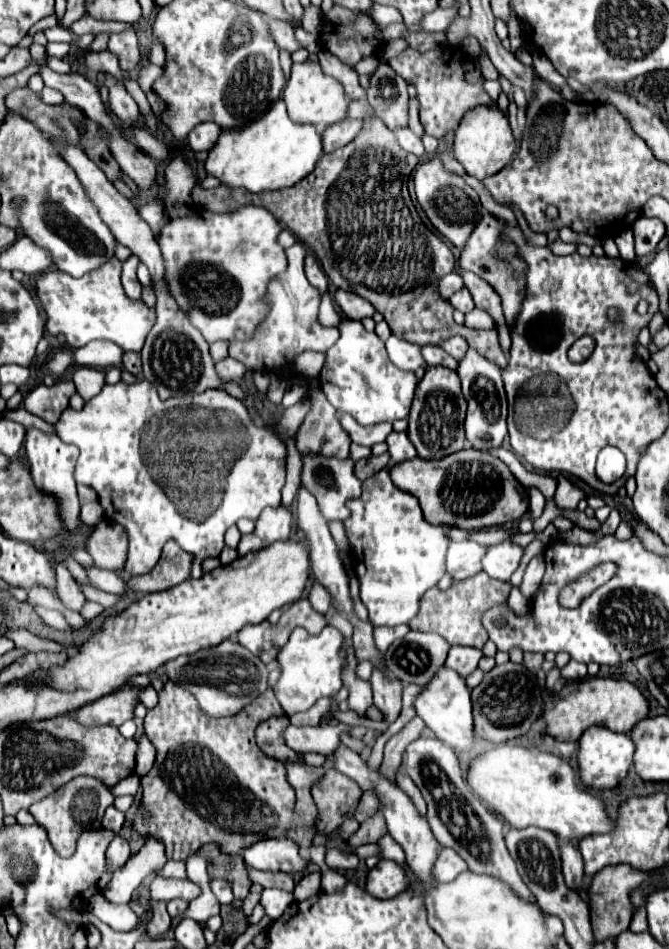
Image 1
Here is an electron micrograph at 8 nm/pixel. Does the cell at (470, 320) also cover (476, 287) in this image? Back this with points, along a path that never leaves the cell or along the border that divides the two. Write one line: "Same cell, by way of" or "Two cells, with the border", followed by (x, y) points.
Two cells, with the border (475, 308), (486, 311), (493, 318), (494, 328)

